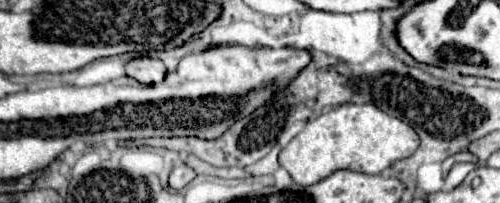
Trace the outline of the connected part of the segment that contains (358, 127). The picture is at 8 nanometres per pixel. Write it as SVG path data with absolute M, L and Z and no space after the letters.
M342 104L308 122L306 128L280 152L278 162L288 170L296 184L310 186L342 168L364 174L380 174L396 160L412 156L418 144L420 138L414 128L394 116L388 116L374 104Z

